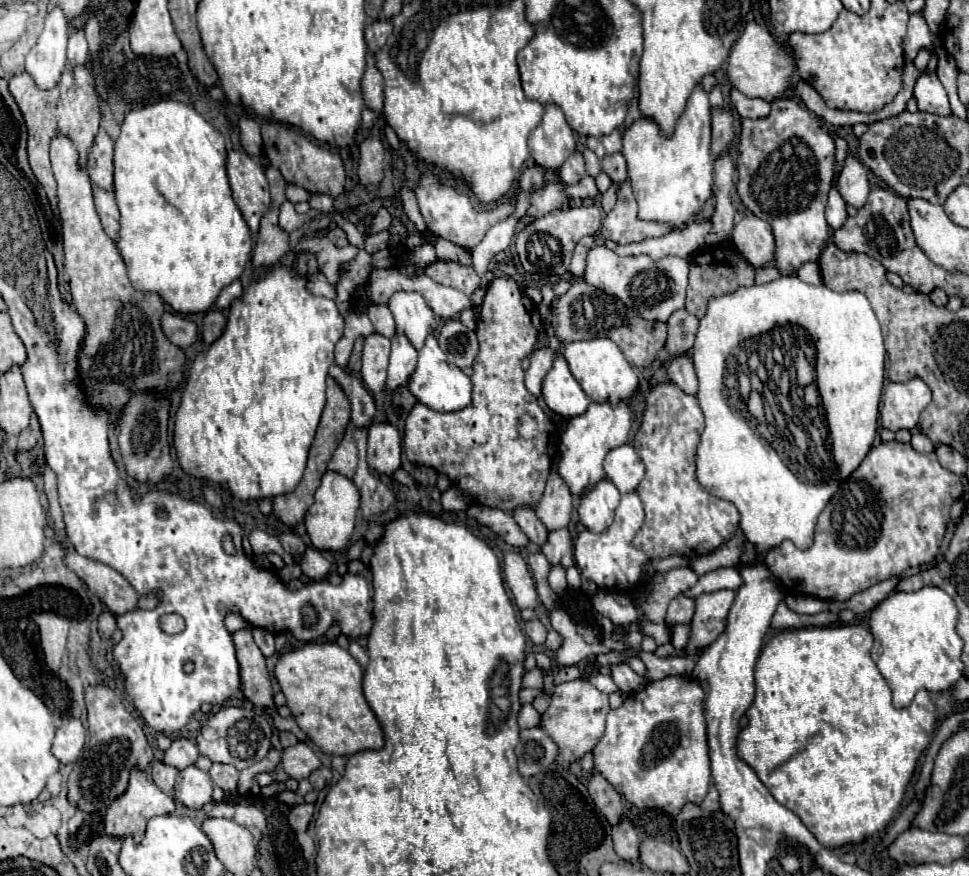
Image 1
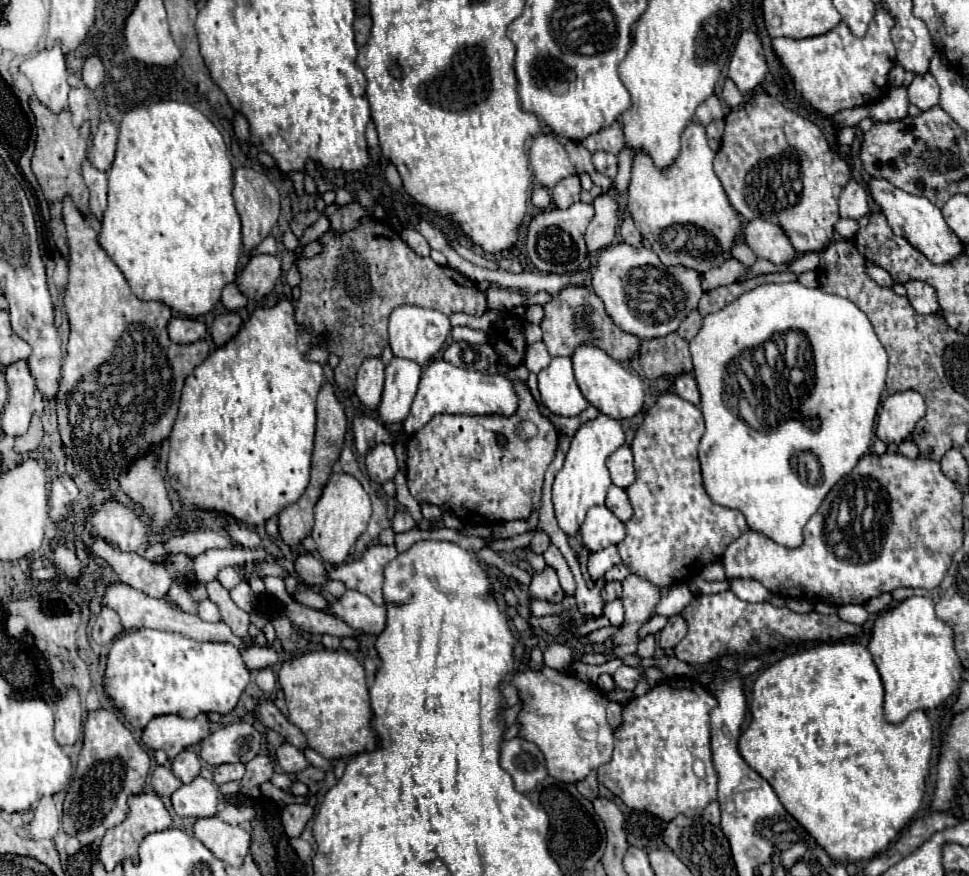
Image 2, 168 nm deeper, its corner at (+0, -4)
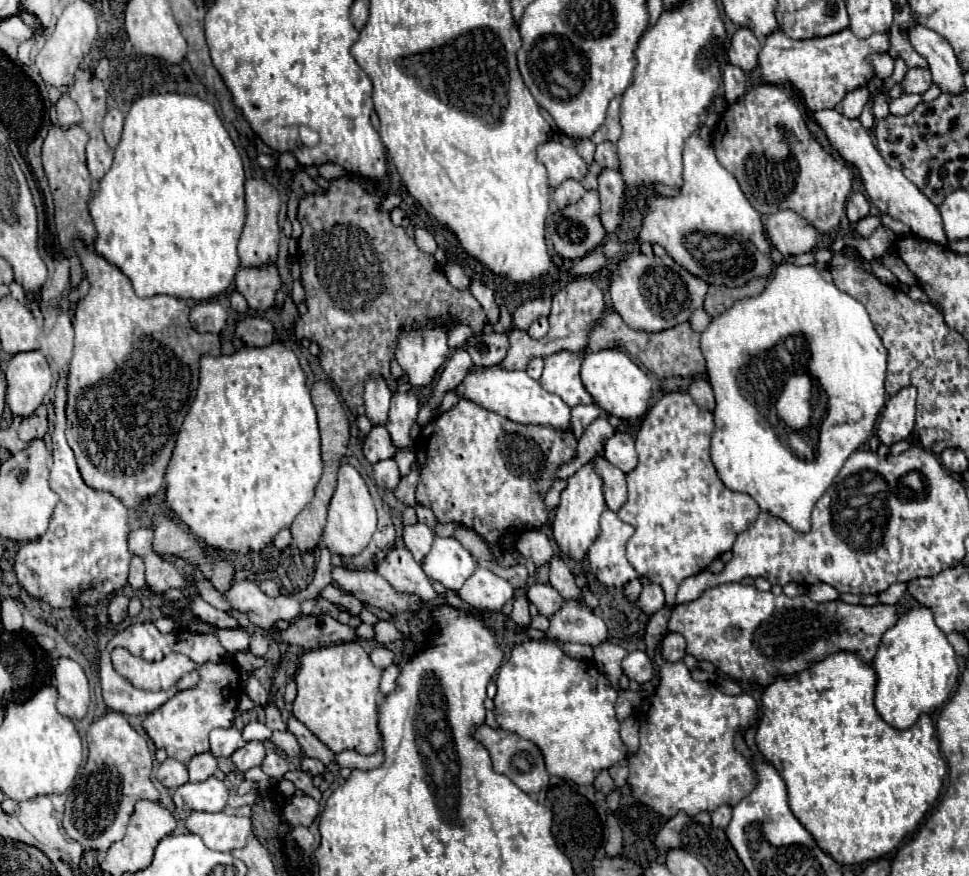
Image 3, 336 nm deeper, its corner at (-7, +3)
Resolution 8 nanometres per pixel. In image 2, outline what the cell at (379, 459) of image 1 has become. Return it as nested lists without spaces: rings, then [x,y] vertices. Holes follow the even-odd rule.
[[[391,444],[373,446],[365,456],[365,464],[367,464],[369,478],[379,482],[379,484],[391,480],[399,470],[397,468],[397,458],[395,458],[395,452],[393,452]]]

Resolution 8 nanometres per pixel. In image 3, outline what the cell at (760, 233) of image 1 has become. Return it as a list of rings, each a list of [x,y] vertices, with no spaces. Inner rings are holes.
[[[778,211],[768,215],[766,233],[770,243],[784,255],[802,255],[816,247],[818,231],[796,211]]]

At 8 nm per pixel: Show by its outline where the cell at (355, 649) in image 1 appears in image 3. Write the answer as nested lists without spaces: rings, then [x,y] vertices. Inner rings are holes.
[[[396,665],[384,669],[384,673],[382,673],[382,683],[380,683],[380,693],[382,693],[382,697],[386,697],[386,695],[390,695],[390,693],[394,693],[394,691],[398,689],[398,683],[396,683],[398,675],[400,675],[400,667],[396,667]]]

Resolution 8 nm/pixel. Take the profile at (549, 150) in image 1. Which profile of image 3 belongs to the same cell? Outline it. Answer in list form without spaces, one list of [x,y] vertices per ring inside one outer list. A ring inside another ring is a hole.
[[[546,141],[538,147],[538,161],[548,171],[550,187],[556,189],[566,179],[582,181],[588,167],[574,147],[562,145],[560,141]]]

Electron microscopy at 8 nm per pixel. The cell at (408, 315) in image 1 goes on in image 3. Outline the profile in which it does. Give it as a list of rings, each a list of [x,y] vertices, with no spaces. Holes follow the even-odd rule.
[[[436,325],[400,333],[396,361],[414,389],[428,387],[434,381],[434,375],[448,359],[446,341],[448,331]]]

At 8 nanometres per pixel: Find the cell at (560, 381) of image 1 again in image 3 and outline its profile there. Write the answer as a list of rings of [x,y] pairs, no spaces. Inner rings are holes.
[[[560,351],[544,359],[544,373],[540,377],[540,385],[562,397],[562,401],[570,407],[592,403],[590,393],[584,389],[580,381],[580,365],[582,359],[570,351]]]

